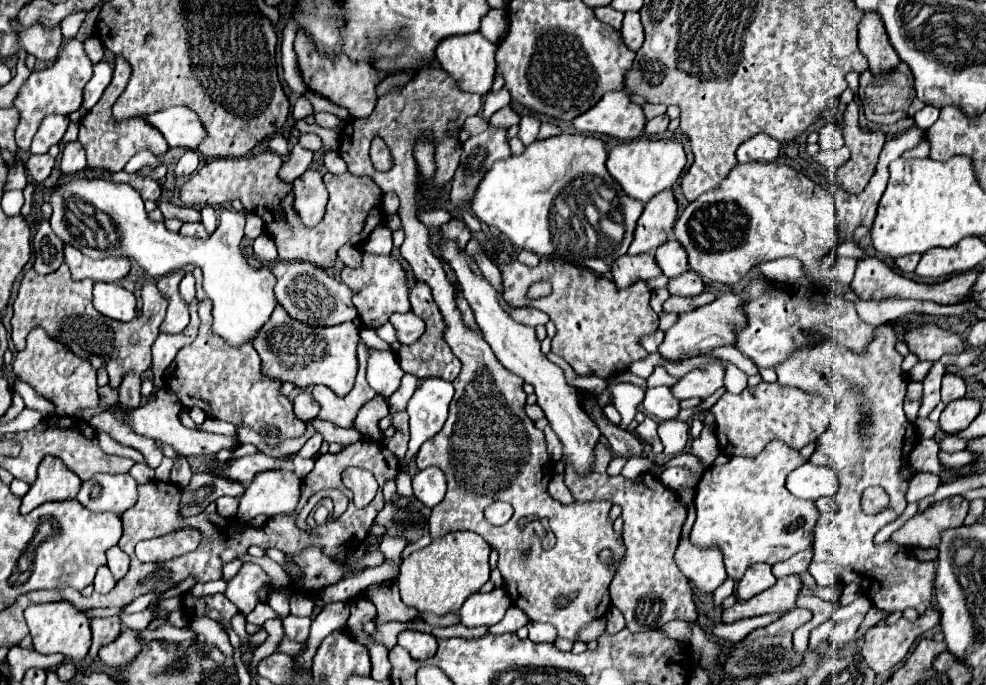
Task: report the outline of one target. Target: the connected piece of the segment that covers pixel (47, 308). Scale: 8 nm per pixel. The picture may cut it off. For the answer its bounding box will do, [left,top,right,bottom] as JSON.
[12,264,168,386]

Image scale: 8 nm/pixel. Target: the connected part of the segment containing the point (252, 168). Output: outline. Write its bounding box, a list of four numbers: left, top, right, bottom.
[182,150,384,268]

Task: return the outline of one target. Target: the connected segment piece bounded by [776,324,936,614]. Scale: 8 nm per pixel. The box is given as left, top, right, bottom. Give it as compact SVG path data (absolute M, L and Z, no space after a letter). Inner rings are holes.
M880 326L876 330L876 336L872 340L872 344L868 346L864 356L858 356L854 352L850 352L848 348L840 348L838 344L832 344L832 340L818 344L818 348L806 348L800 352L794 352L788 362L780 364L776 368L778 374L778 382L782 386L794 386L794 388L802 388L808 392L818 392L820 390L820 382L826 382L826 386L834 392L836 398L836 424L846 424L848 430L834 430L834 424L830 426L830 430L826 430L818 440L816 440L816 450L810 456L810 462L816 466L828 466L834 470L840 488L836 492L836 496L832 498L820 498L816 500L816 508L820 510L820 520L814 528L814 562L826 562L832 566L832 570L836 570L836 578L844 580L846 574L856 574L860 578L866 580L874 580L874 606L878 610L884 612L894 612L894 610L906 610L906 608L914 608L918 610L918 614L924 614L930 606L932 606L932 596L934 596L934 580L936 580L936 562L934 560L918 560L916 554L912 552L912 546L904 546L904 544L896 544L892 540L884 542L884 544L876 544L874 536L876 532L894 522L906 508L906 490L908 490L908 480L902 476L904 470L908 470L908 458L904 458L904 444L906 444L906 432L914 432L914 426L908 422L908 418L904 416L902 410L902 402L906 396L906 386L908 386L908 376L902 370L902 356L896 352L896 334L894 328L888 326ZM868 486L882 486L890 498L892 498L892 508L876 514L876 516L868 516L862 514L860 508L860 496L864 492L864 488Z

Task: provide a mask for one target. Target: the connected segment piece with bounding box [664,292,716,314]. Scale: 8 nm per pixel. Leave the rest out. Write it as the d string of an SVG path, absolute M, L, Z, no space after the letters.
M702 292L700 296L694 298L682 298L682 296L670 296L664 302L664 310L666 312L676 312L676 314L684 314L684 312L692 312L694 308L700 308L704 304L710 304L716 296L712 292Z

